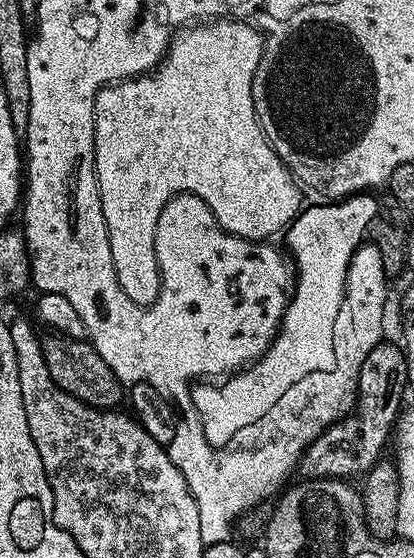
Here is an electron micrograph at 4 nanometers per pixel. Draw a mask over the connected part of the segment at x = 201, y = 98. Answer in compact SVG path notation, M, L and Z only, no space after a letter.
M221 17L216 21L197 21L180 28L174 34L169 41L169 48L165 51L164 59L152 71L108 84L97 92L93 102L93 164L97 174L97 192L105 222L105 238L111 241L111 261L115 265L115 277L119 281L119 289L127 293L127 297L135 305L152 307L161 292L161 270L157 264L157 226L167 201L171 201L176 195L187 194L199 197L211 209L211 213L217 219L217 224L230 235L258 241L272 240L274 238L272 235L279 234L280 236L303 207L300 191L302 188L289 171L289 165L277 156L275 149L269 144L269 139L261 128L261 122L257 120L256 110L249 109L240 115L235 108L229 107L225 111L225 119L221 119L221 103L252 104L254 102L255 76L261 60L262 46L262 32L258 31L252 23L228 17Z

